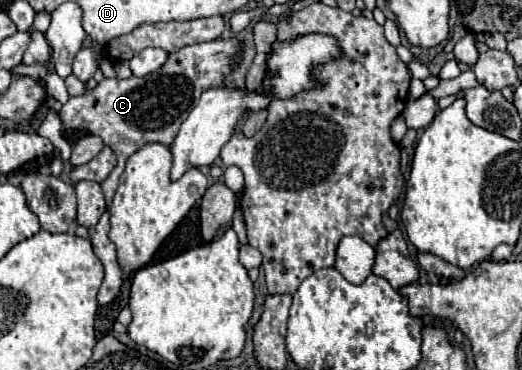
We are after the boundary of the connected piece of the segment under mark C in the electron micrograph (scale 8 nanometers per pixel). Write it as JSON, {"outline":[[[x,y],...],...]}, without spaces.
{"outline":[[[215,38],[209,42],[183,46],[179,52],[173,52],[157,72],[143,78],[131,76],[127,80],[105,78],[91,94],[69,98],[69,102],[63,104],[59,118],[67,130],[85,130],[99,136],[117,156],[117,166],[101,184],[107,204],[111,204],[127,158],[143,148],[143,144],[163,144],[169,148],[181,122],[199,102],[201,92],[207,88],[221,88],[225,78],[241,64],[243,50],[245,42],[239,38]]]}

